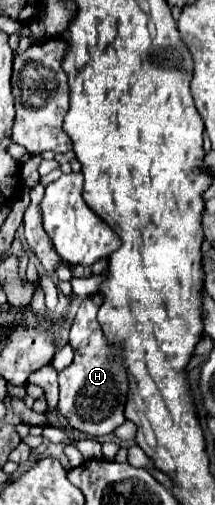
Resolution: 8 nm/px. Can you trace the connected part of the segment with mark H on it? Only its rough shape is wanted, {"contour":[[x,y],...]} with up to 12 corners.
{"contour":[[100,295],[70,329],[58,373],[72,429],[108,435],[126,421],[128,379],[96,321]]}

